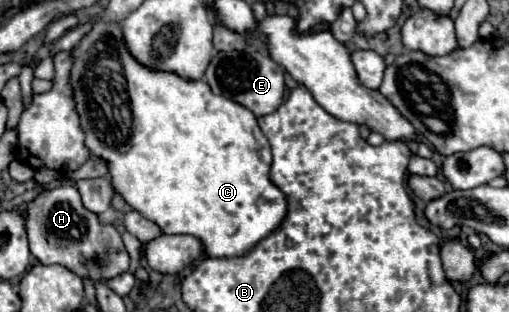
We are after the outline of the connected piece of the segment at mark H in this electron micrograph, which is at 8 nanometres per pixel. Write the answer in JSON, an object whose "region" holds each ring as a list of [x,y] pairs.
{"region":[[[62,184],[54,190],[44,190],[28,204],[26,210],[30,252],[42,264],[62,264],[80,278],[90,278],[92,282],[112,280],[114,276],[128,272],[130,256],[124,248],[120,232],[114,224],[102,224],[98,214],[84,208],[80,192],[74,184]]]}

